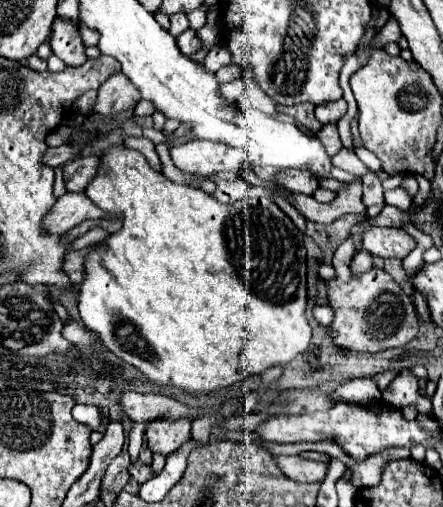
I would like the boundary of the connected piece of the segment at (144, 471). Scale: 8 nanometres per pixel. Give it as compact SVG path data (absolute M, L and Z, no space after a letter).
M132 462L132 464L128 466L128 472L130 472L130 476L132 476L138 484L144 484L146 480L150 480L150 478L156 476L154 470L152 470L150 466L142 464L142 462Z

